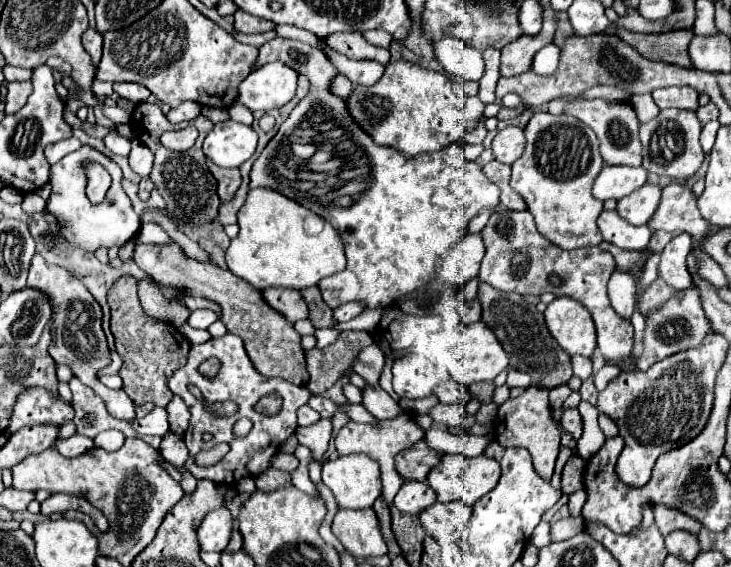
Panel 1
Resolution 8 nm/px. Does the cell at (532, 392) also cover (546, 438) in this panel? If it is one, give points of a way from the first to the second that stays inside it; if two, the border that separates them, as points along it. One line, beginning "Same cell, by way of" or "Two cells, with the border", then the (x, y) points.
Same cell, by way of (542, 419)

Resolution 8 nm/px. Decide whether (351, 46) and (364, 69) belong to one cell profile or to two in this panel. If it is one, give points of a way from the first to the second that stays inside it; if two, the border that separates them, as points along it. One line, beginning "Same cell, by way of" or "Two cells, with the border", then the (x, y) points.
Two cells, with the border (325, 46), (331, 47), (338, 53), (344, 54), (347, 58), (352, 58), (353, 60), (374, 60), (375, 62), (379, 62), (379, 64), (385, 65)

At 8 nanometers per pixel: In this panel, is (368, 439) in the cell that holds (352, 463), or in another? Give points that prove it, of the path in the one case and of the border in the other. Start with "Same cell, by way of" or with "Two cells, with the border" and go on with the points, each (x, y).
Two cells, with the border (340, 455), (346, 456), (350, 453), (366, 454), (378, 462), (382, 480), (380, 497)

